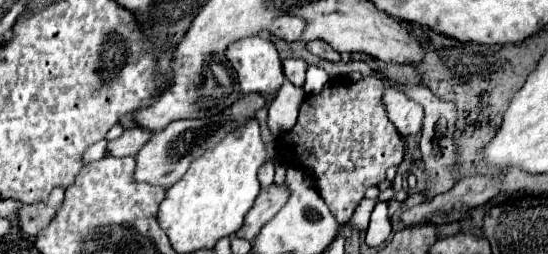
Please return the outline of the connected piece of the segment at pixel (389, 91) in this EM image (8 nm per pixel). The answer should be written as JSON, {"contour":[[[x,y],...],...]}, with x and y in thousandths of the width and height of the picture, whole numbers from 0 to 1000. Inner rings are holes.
{"contour":[[[703,343],[699,358],[699,421],[706,429],[710,476],[724,500],[724,516],[743,539],[768,516],[772,476],[772,421],[746,390],[724,343]]]}

